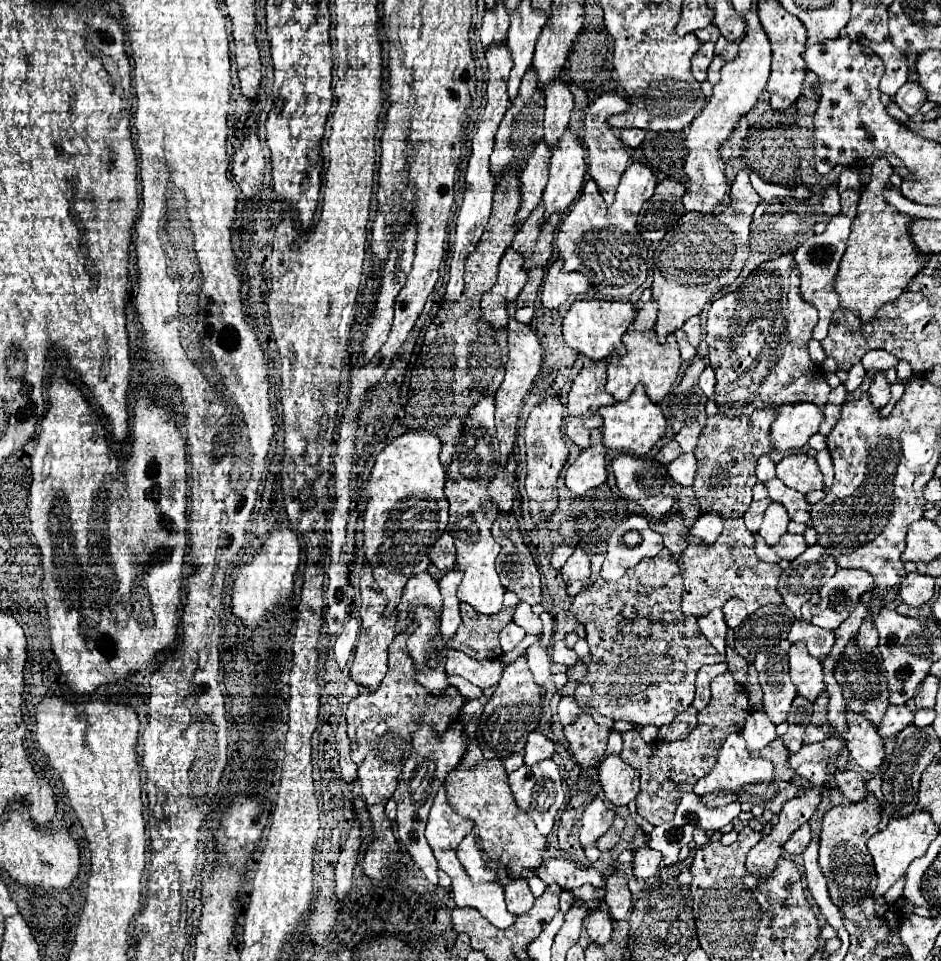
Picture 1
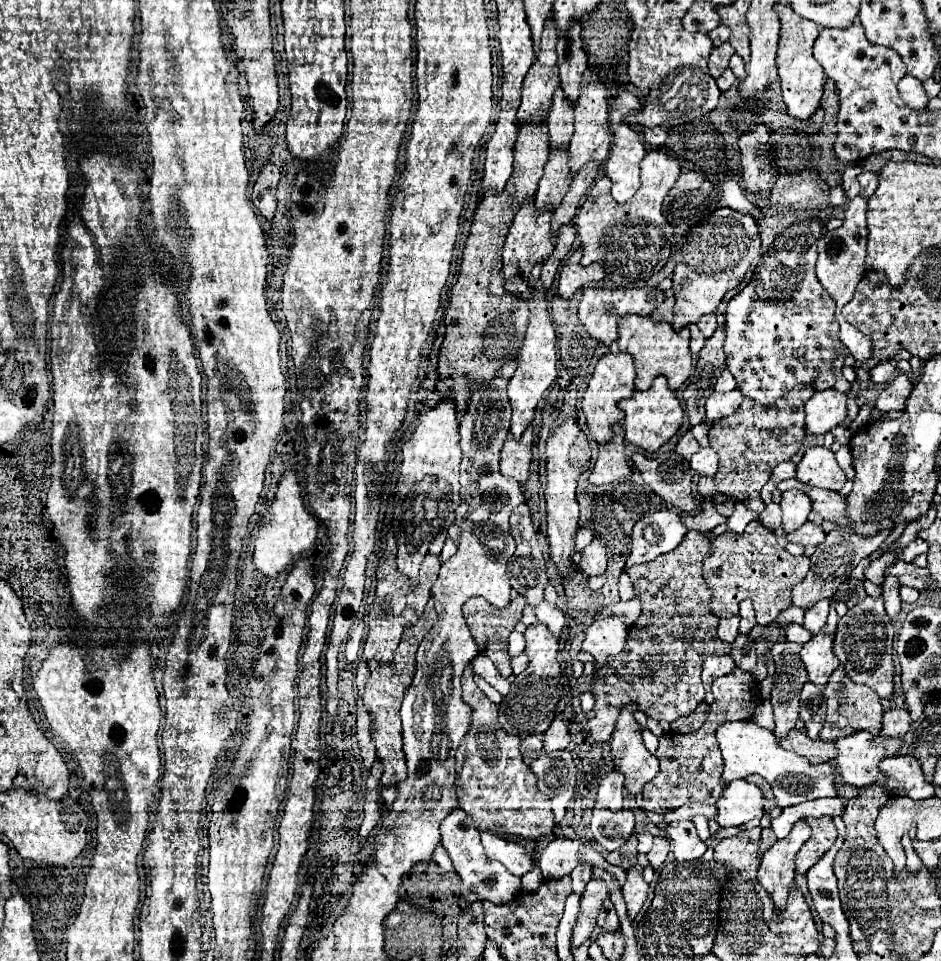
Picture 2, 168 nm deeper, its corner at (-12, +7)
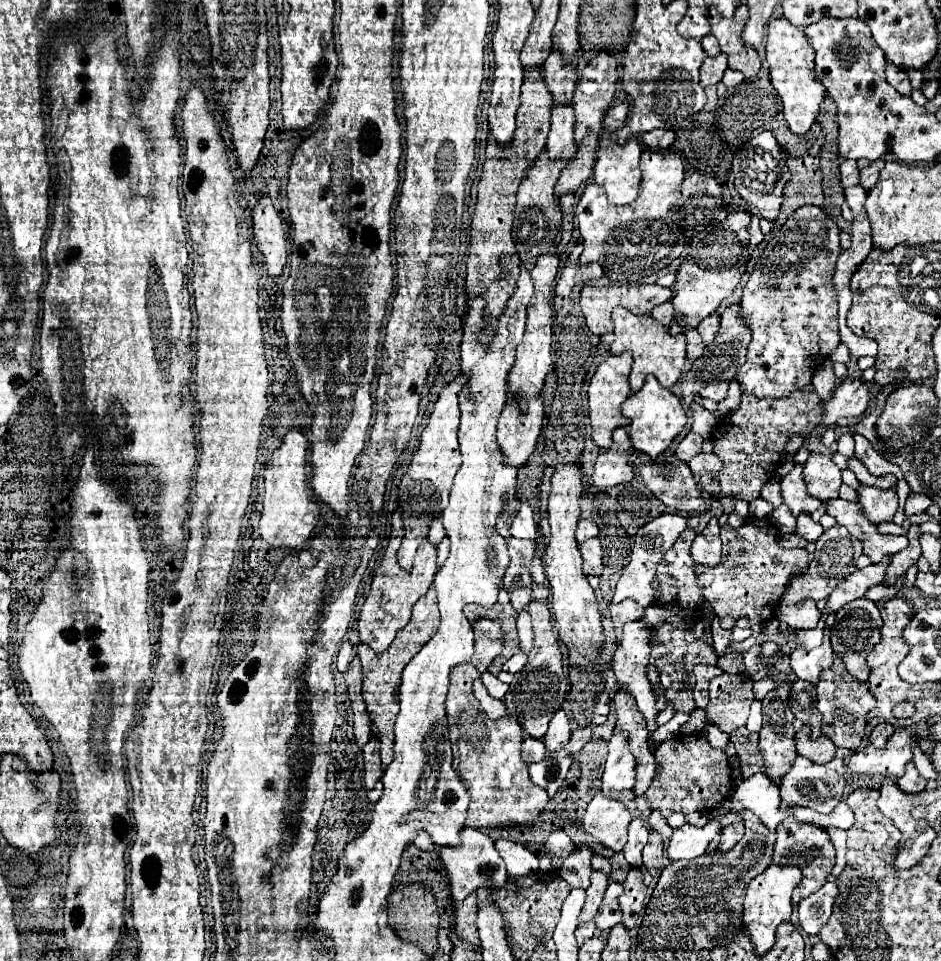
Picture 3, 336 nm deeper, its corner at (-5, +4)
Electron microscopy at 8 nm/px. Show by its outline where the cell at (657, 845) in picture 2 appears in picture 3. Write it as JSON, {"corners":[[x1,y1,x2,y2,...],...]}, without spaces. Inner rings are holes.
{"corners":[[651,832,648,837,648,842,643,849,642,858,643,865,652,877,660,870,662,872,664,868,663,847,664,841,662,836,656,832]]}

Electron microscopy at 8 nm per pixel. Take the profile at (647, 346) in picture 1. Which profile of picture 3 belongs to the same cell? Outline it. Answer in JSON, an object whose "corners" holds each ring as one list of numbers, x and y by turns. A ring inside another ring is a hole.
{"corners":[[616,307,616,311,612,311,612,321,614,321,614,343,610,351,614,355,620,355,622,351,632,351,634,355,634,363,630,371,632,391,636,393,642,389,646,375,654,375,662,387,672,389,686,365,686,337,682,333,674,337,660,321,652,319,650,315,634,315,622,307]]}

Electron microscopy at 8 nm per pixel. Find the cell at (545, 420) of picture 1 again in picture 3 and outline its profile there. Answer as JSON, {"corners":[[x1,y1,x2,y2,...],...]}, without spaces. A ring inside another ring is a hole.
{"corners":[[562,463,554,467,552,487,548,497,548,521,550,521,550,541,544,557,544,571,548,577,548,585,552,591,552,613,554,627,560,639,570,649,570,665,580,665,582,669,590,669,598,661,604,635,600,623,600,611,596,607,594,589,588,585,586,575,582,573,582,557,578,543,574,539,576,525,580,519,580,493,582,493,582,465,580,463]]}

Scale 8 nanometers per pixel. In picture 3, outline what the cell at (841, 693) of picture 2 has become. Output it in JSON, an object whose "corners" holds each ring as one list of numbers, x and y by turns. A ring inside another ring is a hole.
{"corners":[[834,659,834,665,820,677,816,685,816,695,818,695,818,711,822,713,822,733,836,747,858,749,864,735,868,733,866,715,876,705,874,697,870,695,870,687,866,683,856,683,856,679,848,675,844,663,840,659]]}

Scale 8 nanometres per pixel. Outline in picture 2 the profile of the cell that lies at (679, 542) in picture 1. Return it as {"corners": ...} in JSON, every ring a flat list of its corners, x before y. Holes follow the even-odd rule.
{"corners":[[705,500,703,506,695,514,687,512,681,518,689,530,699,530,699,532,711,532,715,526,719,526,727,520,727,516,723,516,715,510,711,500]]}

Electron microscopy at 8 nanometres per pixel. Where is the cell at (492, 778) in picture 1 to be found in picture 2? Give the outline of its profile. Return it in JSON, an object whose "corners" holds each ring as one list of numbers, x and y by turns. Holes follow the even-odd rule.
{"corners":[[469,664,463,672,463,700,471,706,473,716,471,728,457,748,457,796,461,810,471,816,475,828,481,832,489,830,493,834,517,834,537,840,555,826,549,798,539,792,535,774,521,758,521,738,509,736,499,728,499,706,477,688,473,676,475,672]]}

